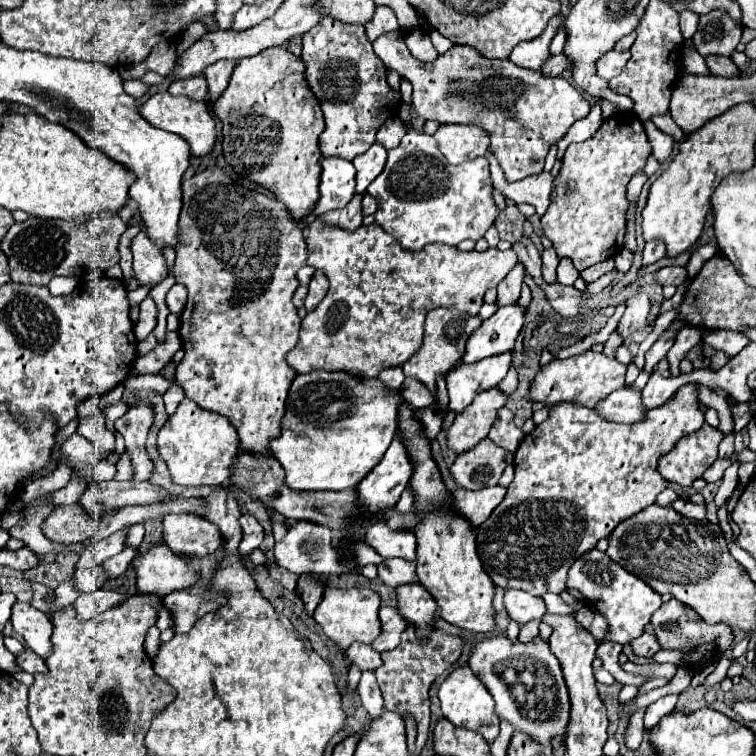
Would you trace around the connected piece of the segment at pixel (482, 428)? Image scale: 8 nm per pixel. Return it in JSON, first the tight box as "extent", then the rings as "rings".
{"extent":[447,390,509,452],"rings":[[[487,390],[485,394],[477,394],[477,398],[455,416],[455,422],[447,430],[447,446],[455,452],[467,452],[487,438],[491,424],[497,418],[497,410],[507,404],[509,394],[495,390]]]}

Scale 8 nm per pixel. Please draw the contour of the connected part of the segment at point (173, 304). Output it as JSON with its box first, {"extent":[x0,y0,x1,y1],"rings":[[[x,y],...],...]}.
{"extent":[167,284,187,312],"rings":[[[175,284],[169,292],[167,292],[167,306],[171,312],[181,312],[185,308],[187,302],[187,290],[182,285]]]}

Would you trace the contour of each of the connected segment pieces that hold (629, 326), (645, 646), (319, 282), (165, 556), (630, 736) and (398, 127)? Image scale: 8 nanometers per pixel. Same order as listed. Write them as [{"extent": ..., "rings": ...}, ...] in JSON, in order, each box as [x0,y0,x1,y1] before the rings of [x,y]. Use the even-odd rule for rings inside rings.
[{"extent":[617,292,651,336],"rings":[[[639,292],[637,296],[631,296],[629,302],[627,302],[627,310],[617,326],[617,330],[623,334],[623,336],[629,336],[631,332],[635,330],[643,330],[649,326],[649,310],[651,310],[651,302],[649,302],[649,294],[645,292]]]},{"extent":[629,632,659,658],"rings":[[[643,632],[639,638],[635,638],[629,646],[637,656],[645,656],[645,658],[651,658],[659,650],[657,636],[655,634],[647,634],[647,632]]]},{"extent":[305,272,329,312],"rings":[[[315,272],[313,278],[311,278],[311,284],[309,284],[309,294],[305,298],[305,310],[307,312],[313,312],[313,308],[317,308],[317,304],[325,298],[327,288],[329,288],[329,282],[327,282],[325,274]]]},{"extent":[135,546,197,596],"rings":[[[155,546],[147,554],[137,556],[135,558],[135,570],[137,570],[139,592],[151,592],[151,594],[159,594],[159,596],[167,596],[175,590],[187,588],[187,586],[195,584],[195,580],[197,580],[195,572],[183,560],[175,558],[175,554],[167,550],[167,546]]]},{"extent":[625,708,645,750],"rings":[[[639,708],[631,718],[629,718],[629,728],[627,728],[627,736],[625,736],[625,744],[635,750],[637,742],[641,742],[641,732],[643,732],[643,716],[645,716],[645,708]]]},{"extent":[377,118,405,150],"rings":[[[389,118],[383,122],[383,126],[377,132],[377,142],[385,146],[385,150],[391,150],[397,146],[397,142],[405,136],[405,124],[399,118]]]}]

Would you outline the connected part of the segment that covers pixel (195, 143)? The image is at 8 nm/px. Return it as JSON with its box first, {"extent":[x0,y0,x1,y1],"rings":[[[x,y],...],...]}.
{"extent":[139,92,215,156],"rings":[[[159,92],[159,94],[153,94],[141,106],[139,114],[151,126],[173,132],[173,134],[179,134],[181,138],[185,138],[189,142],[189,146],[191,146],[191,154],[195,154],[195,156],[209,154],[213,144],[215,144],[215,120],[209,114],[205,102],[197,102],[197,100],[191,100],[191,98],[185,98],[185,96],[171,96],[169,92],[163,92],[163,94]]]}

